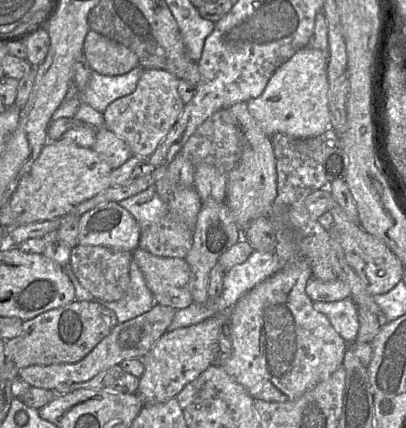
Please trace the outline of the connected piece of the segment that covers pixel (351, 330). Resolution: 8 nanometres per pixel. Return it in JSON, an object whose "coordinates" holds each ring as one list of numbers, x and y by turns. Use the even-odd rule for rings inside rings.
{"coordinates":[[352,297,334,302,313,302,313,306,329,319,333,328,347,343,355,342,359,320,358,306]]}

